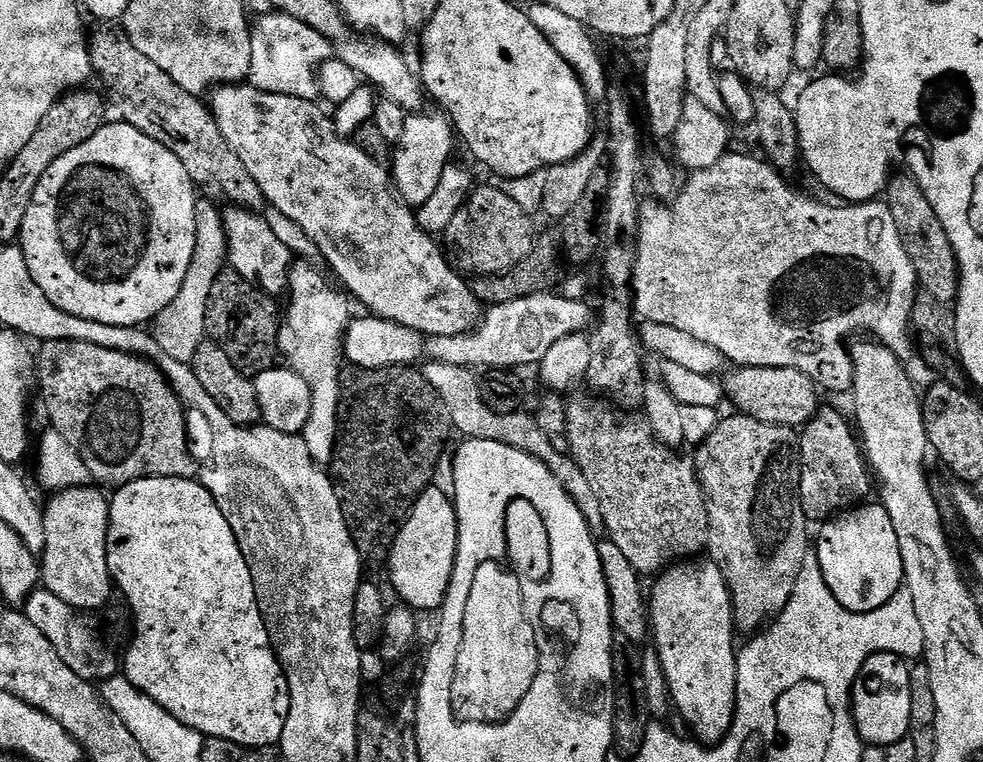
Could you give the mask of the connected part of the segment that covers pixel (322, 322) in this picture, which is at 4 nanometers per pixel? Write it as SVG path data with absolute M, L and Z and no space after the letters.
M293 263L286 293L288 312L286 308L278 348L283 359L284 356L288 359L285 360L287 367L297 372L302 382L306 382L310 388L310 416L306 418L302 433L306 450L316 464L328 466L332 463L336 434L340 431L342 337L348 331L350 315L348 316L349 297L331 279L328 281L324 274L321 269L308 263Z

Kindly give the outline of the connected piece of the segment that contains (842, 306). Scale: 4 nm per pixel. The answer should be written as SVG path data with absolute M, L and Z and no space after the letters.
M725 154L720 161L715 162L714 166L709 166L705 169L698 169L698 171L691 173L688 176L689 180L683 181L682 187L677 191L670 206L664 202L648 202L641 203L640 206L640 227L638 231L638 239L636 242L636 252L634 259L634 267L632 269L632 288L634 289L634 312L641 321L649 320L650 322L658 322L666 326L674 326L677 330L682 330L685 334L690 334L693 338L698 338L698 342L706 342L706 346L714 346L714 350L718 350L724 355L725 361L731 362L733 365L742 368L789 368L790 370L802 370L802 374L806 374L817 384L825 393L828 392L844 392L844 394L852 391L852 357L849 349L844 348L844 339L847 336L852 336L855 332L864 332L860 334L867 334L869 337L875 338L879 343L892 351L893 354L901 358L907 357L907 352L911 350L912 344L908 341L908 334L910 335L911 325L911 307L914 306L915 296L918 291L918 285L912 267L910 258L906 256L906 249L902 244L902 240L898 236L898 229L894 226L894 219L891 210L884 202L869 202L862 204L854 204L851 202L845 203L844 208L831 208L828 204L819 204L816 200L811 200L808 196L799 196L790 185L787 184L785 177L777 172L767 159L756 156L732 156L732 154Z

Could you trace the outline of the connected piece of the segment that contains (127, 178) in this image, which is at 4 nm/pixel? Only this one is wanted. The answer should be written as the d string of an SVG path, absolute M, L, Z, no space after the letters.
M123 122L105 123L99 128L82 146L74 146L66 154L62 154L42 174L38 186L34 190L34 196L30 206L26 210L26 218L22 218L18 246L24 252L26 266L38 286L42 286L42 294L58 306L58 310L66 310L66 314L74 314L74 318L90 318L90 322L106 322L106 326L126 326L134 328L147 325L156 319L170 302L178 296L178 290L182 290L182 282L186 278L186 270L190 268L193 258L194 246L196 245L196 201L198 189L192 183L190 174L186 174L186 166L162 146L162 142L154 142L154 138L146 138L142 130L134 130L134 126Z

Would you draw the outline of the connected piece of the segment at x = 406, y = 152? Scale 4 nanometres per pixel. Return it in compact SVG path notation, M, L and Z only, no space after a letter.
M436 112L429 116L409 114L406 118L406 130L402 130L399 142L390 152L390 180L397 197L408 206L427 204L432 199L434 190L438 190L438 182L446 176L444 167L452 154L454 129L447 116Z

